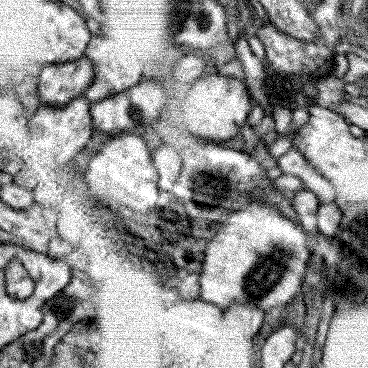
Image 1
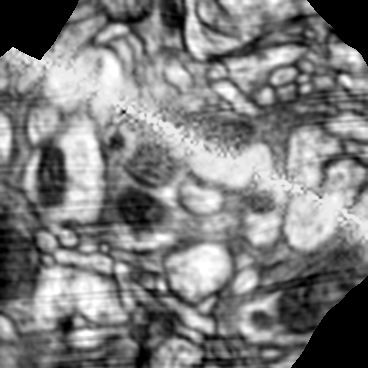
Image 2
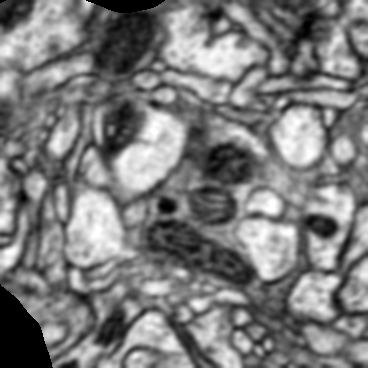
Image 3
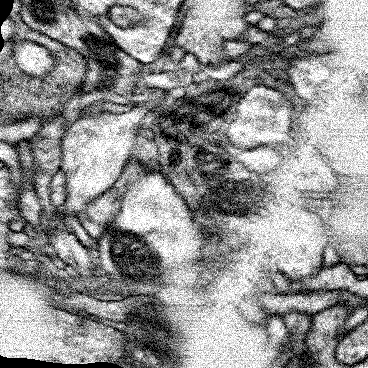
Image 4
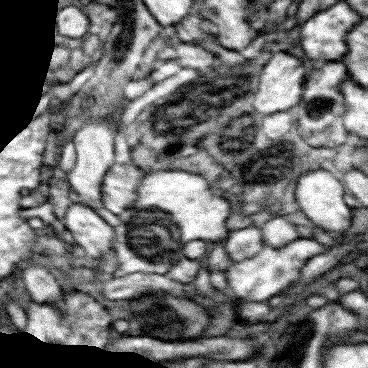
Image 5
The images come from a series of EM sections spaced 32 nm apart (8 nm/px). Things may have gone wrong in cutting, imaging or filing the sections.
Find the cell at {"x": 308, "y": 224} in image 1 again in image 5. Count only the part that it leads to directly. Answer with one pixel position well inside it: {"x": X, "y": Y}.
{"x": 198, "y": 249}

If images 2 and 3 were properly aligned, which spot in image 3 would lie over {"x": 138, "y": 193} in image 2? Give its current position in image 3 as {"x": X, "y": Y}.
{"x": 215, "y": 178}

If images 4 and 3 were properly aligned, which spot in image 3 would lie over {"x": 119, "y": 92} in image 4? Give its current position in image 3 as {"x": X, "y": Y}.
{"x": 116, "y": 280}

